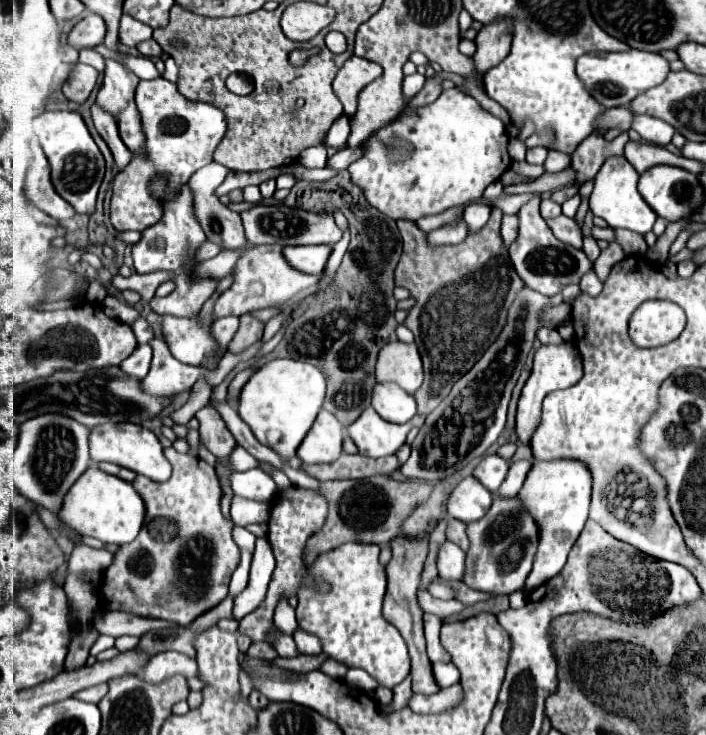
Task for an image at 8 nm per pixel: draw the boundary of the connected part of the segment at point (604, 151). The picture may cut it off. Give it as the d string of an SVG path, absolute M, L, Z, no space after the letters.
M620 133L618 137L614 137L612 141L606 141L602 135L588 135L580 147L576 147L576 151L572 153L572 169L576 169L576 181L572 187L564 187L560 191L552 193L554 201L566 201L570 197L574 197L580 189L582 183L590 181L598 169L602 167L604 159L614 155L622 155L622 149L628 141L628 133Z

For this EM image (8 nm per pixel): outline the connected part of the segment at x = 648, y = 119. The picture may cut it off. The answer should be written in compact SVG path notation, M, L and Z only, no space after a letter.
M636 115L631 128L640 135L643 141L654 143L654 145L662 145L662 147L668 145L672 135L674 135L672 125L649 115Z

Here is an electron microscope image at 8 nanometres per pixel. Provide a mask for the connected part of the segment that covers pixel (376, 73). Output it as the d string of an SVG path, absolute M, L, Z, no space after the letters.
M352 55L352 57L342 65L342 69L338 71L338 75L334 77L332 87L334 87L336 97L340 99L346 115L354 115L358 93L360 93L372 79L378 79L382 73L383 69L378 63L368 61L368 59L362 59L362 57L356 57L356 55Z

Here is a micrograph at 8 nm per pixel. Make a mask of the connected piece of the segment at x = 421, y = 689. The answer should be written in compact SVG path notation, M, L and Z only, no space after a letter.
M432 521L432 525L428 527L428 533L422 539L408 539L408 537L396 537L392 539L390 547L392 547L392 559L386 565L386 577L388 577L388 587L386 587L386 597L384 597L384 619L390 621L400 635L404 637L408 651L410 651L410 659L412 659L412 691L414 693L422 693L422 695L432 695L436 693L440 687L436 685L434 677L432 677L432 665L426 657L426 639L424 639L424 627L422 627L422 611L416 603L416 591L420 585L420 575L424 569L424 561L428 555L428 537L434 531L436 523Z

